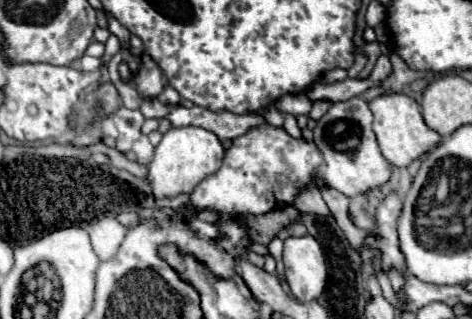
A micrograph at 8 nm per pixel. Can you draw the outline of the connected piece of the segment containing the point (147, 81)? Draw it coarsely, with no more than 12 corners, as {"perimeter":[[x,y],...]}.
{"perimeter":[[151,57],[135,77],[141,97],[157,97],[167,85]]}

